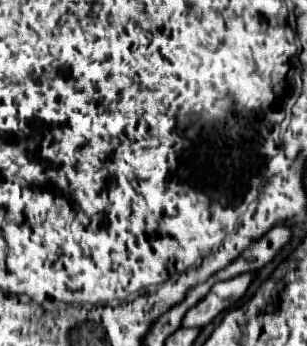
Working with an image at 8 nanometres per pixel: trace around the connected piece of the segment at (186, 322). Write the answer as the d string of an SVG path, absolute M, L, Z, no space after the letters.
M241 273L233 279L215 283L209 293L187 311L187 315L183 317L183 327L205 327L207 323L211 323L221 311L225 311L245 295L251 279L253 273Z

